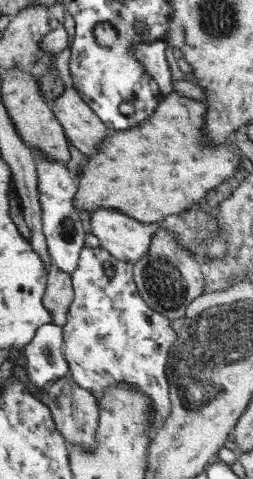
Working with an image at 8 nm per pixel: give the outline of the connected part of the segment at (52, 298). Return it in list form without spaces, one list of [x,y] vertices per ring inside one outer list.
[[[52,265],[49,268],[49,281],[44,298],[45,307],[53,315],[52,323],[63,327],[68,322],[74,297],[71,274],[64,272],[58,265]]]

